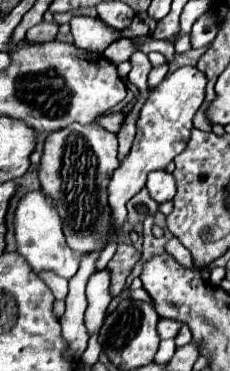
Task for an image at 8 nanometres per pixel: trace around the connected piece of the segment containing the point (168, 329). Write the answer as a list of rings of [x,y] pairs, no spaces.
[[[159,318],[157,330],[159,330],[161,338],[175,338],[177,332],[179,332],[179,322],[177,320],[169,320],[169,318]]]

